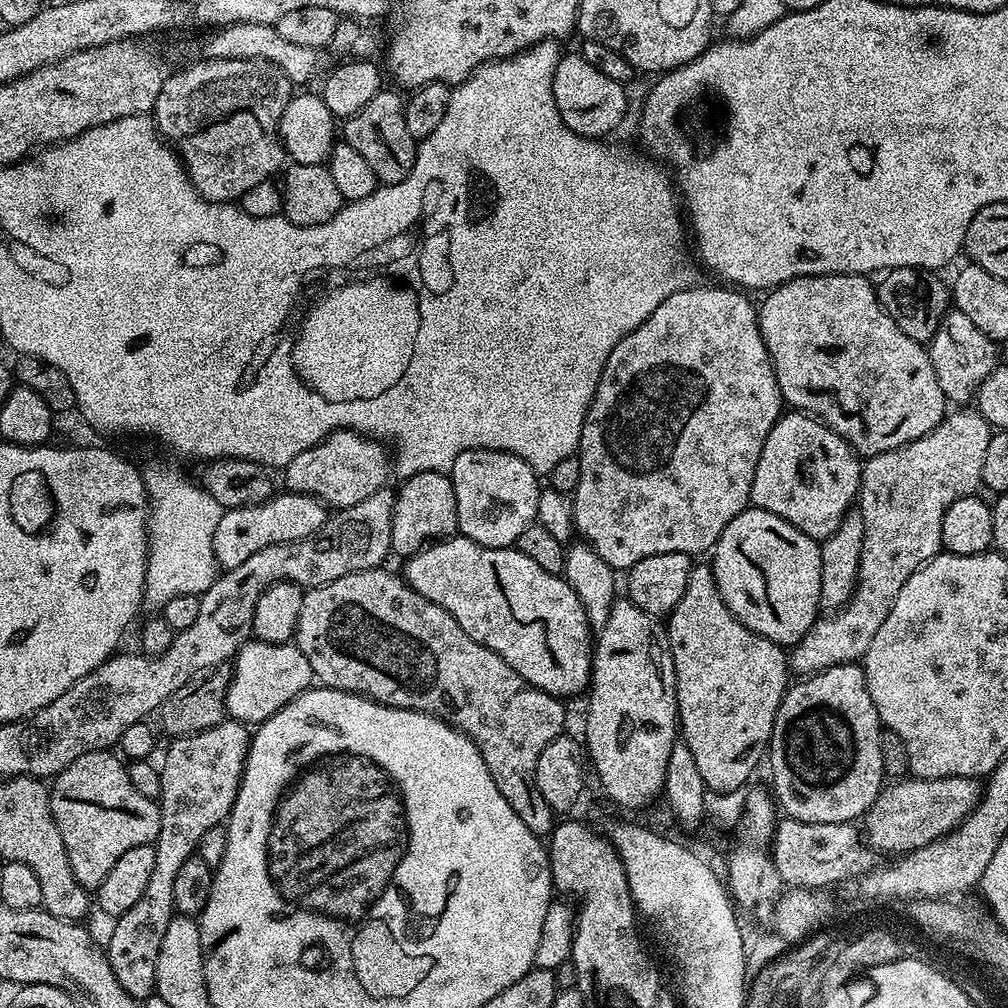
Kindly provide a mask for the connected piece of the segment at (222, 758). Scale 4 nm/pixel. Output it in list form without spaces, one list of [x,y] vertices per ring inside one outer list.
[[[225,718],[219,724],[210,726],[201,732],[189,736],[177,736],[171,741],[172,745],[164,752],[164,764],[159,765],[162,778],[162,794],[158,801],[160,806],[160,833],[156,839],[156,853],[154,854],[154,871],[150,874],[150,883],[146,886],[142,898],[126,914],[115,917],[112,933],[108,936],[106,951],[108,962],[118,980],[118,986],[133,996],[135,1000],[145,1001],[153,995],[156,986],[156,963],[162,946],[162,938],[166,934],[166,926],[170,926],[176,912],[174,906],[174,878],[186,858],[197,855],[202,834],[214,826],[227,821],[230,810],[234,806],[234,798],[240,789],[244,763],[248,757],[250,743],[249,725],[235,719]]]

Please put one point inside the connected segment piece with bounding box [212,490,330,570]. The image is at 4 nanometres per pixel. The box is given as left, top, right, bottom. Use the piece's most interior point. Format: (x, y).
(243, 531)

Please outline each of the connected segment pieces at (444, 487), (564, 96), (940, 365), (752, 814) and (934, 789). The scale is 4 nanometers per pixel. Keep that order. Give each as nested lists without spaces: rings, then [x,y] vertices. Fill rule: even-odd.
[[[423,472],[407,477],[401,488],[395,489],[396,501],[390,526],[392,552],[401,558],[416,555],[433,542],[457,535],[458,502],[454,498],[451,475],[442,472]]]
[[[579,51],[561,55],[558,70],[554,70],[554,102],[558,106],[558,114],[574,134],[589,138],[604,138],[624,120],[624,111],[628,108],[628,96],[625,85],[614,82],[614,78],[606,78],[602,70],[590,66]]]
[[[950,310],[944,316],[944,322],[938,326],[938,330],[932,335],[927,345],[928,357],[932,359],[934,374],[938,374],[938,386],[942,386],[942,394],[945,401],[954,403],[956,406],[973,399],[980,383],[998,367],[996,360],[996,348],[989,336],[982,334],[966,314]]]
[[[767,787],[751,788],[747,789],[745,806],[739,823],[734,828],[734,834],[740,841],[737,842],[736,849],[726,856],[729,868],[726,887],[737,909],[745,908],[756,916],[768,918],[771,917],[773,907],[782,895],[782,881],[772,861],[771,851],[768,849],[772,835],[776,832],[778,804]]]
[[[947,776],[933,780],[900,778],[889,783],[862,817],[862,832],[877,853],[907,854],[953,832],[980,801],[982,784],[971,776]]]

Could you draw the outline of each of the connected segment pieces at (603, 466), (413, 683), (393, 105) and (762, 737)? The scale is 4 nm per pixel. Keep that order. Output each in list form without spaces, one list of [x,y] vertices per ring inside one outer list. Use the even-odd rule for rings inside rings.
[[[693,286],[683,288],[680,292],[670,294],[670,298],[666,298],[666,302],[662,302],[662,306],[658,306],[658,310],[654,310],[654,314],[650,314],[650,318],[646,318],[646,322],[642,322],[642,326],[638,326],[638,330],[634,330],[630,334],[626,334],[626,338],[622,338],[622,342],[618,342],[618,346],[614,346],[614,350],[610,350],[610,358],[606,362],[606,366],[602,370],[602,378],[598,382],[598,390],[594,394],[594,398],[588,407],[588,413],[584,419],[582,426],[582,438],[580,439],[580,447],[578,449],[578,459],[580,461],[580,469],[582,470],[582,478],[578,478],[578,486],[574,495],[571,497],[572,502],[572,522],[577,533],[580,532],[588,539],[587,547],[597,552],[598,557],[602,561],[608,563],[615,570],[627,570],[632,568],[642,558],[650,558],[654,554],[666,554],[667,552],[681,552],[687,556],[695,557],[696,552],[707,553],[716,547],[718,538],[722,534],[722,530],[726,530],[726,526],[745,508],[749,507],[752,498],[752,483],[754,482],[754,470],[758,466],[758,458],[762,458],[762,446],[766,446],[766,438],[770,434],[770,430],[780,419],[782,415],[782,397],[780,387],[776,381],[774,374],[774,366],[770,354],[766,350],[766,346],[762,342],[762,334],[760,333],[760,318],[758,308],[755,303],[751,304],[747,300],[743,291],[737,290],[732,286],[720,286],[724,288],[700,288],[701,286]]]
[[[381,566],[355,572],[354,574],[346,574],[342,578],[334,578],[334,582],[323,584],[320,588],[310,588],[305,591],[302,598],[302,614],[298,614],[298,626],[296,627],[294,643],[297,648],[302,650],[302,654],[306,654],[306,658],[312,667],[313,677],[318,678],[323,687],[337,688],[343,692],[353,692],[356,696],[364,696],[368,700],[373,700],[376,704],[385,704],[391,708],[405,708],[415,712],[425,712],[431,716],[438,717],[439,720],[444,720],[460,732],[464,732],[478,746],[478,750],[482,754],[482,758],[486,762],[486,766],[490,770],[498,790],[502,790],[502,798],[506,798],[506,802],[510,802],[510,806],[514,806],[514,814],[518,814],[518,818],[522,818],[522,822],[526,822],[526,826],[536,836],[547,837],[552,829],[556,827],[558,816],[557,813],[552,811],[550,802],[546,802],[546,798],[542,798],[542,794],[538,790],[536,767],[538,766],[538,754],[542,754],[542,750],[546,750],[546,746],[550,746],[550,742],[554,742],[554,738],[558,738],[565,731],[565,701],[551,696],[549,692],[543,692],[540,688],[535,688],[532,684],[527,684],[518,674],[518,670],[514,670],[509,666],[502,657],[494,654],[486,646],[474,642],[474,638],[470,638],[470,634],[466,634],[466,630],[462,630],[462,626],[458,626],[458,622],[449,612],[442,610],[442,606],[422,598],[422,594],[415,592],[403,575],[396,573],[395,576],[394,573],[387,572],[386,569],[387,567]]]
[[[381,90],[374,94],[374,98],[370,98],[362,110],[358,110],[358,114],[347,117],[342,124],[343,143],[349,144],[366,158],[367,165],[381,185],[397,184],[405,180],[416,161],[418,141],[406,127],[405,97],[400,97],[401,93],[396,92]]]
[[[697,563],[692,569],[690,578],[686,582],[686,594],[678,598],[678,606],[674,606],[672,615],[667,617],[668,641],[670,642],[670,654],[674,658],[674,674],[676,675],[676,711],[678,713],[678,728],[682,733],[682,743],[690,746],[690,754],[694,754],[694,762],[698,771],[702,774],[702,782],[708,787],[709,792],[732,792],[741,790],[749,783],[752,771],[760,764],[760,759],[765,759],[772,742],[772,727],[776,721],[776,712],[784,701],[784,693],[790,687],[790,660],[785,649],[781,645],[770,642],[758,634],[750,631],[741,620],[728,607],[724,599],[720,597],[720,591],[716,588],[716,579],[711,567],[707,563]]]

